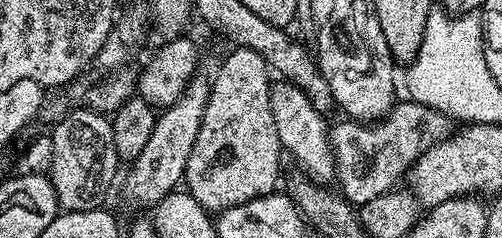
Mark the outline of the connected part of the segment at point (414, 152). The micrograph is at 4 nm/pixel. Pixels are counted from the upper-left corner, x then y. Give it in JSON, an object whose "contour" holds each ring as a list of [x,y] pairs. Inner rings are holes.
{"contour":[[[411,101],[397,102],[383,119],[375,123],[343,122],[331,124],[328,140],[335,157],[339,192],[355,207],[393,190],[420,155],[449,138],[454,131],[453,120],[448,116]]]}

